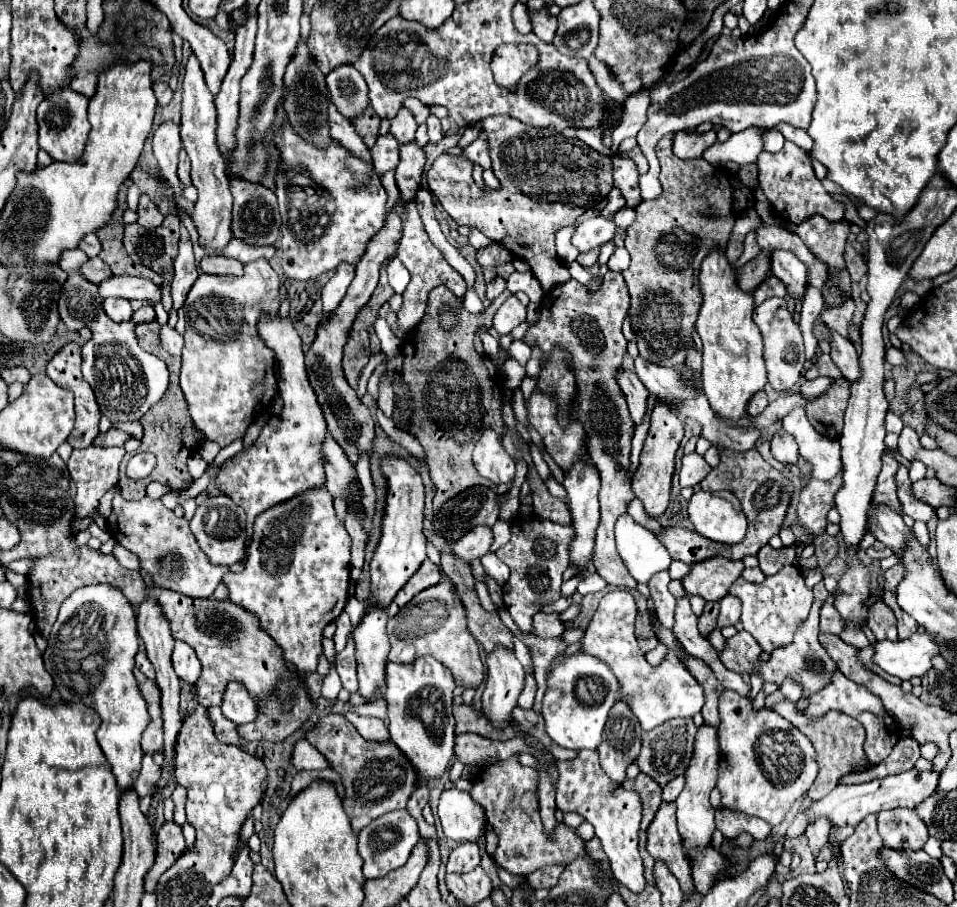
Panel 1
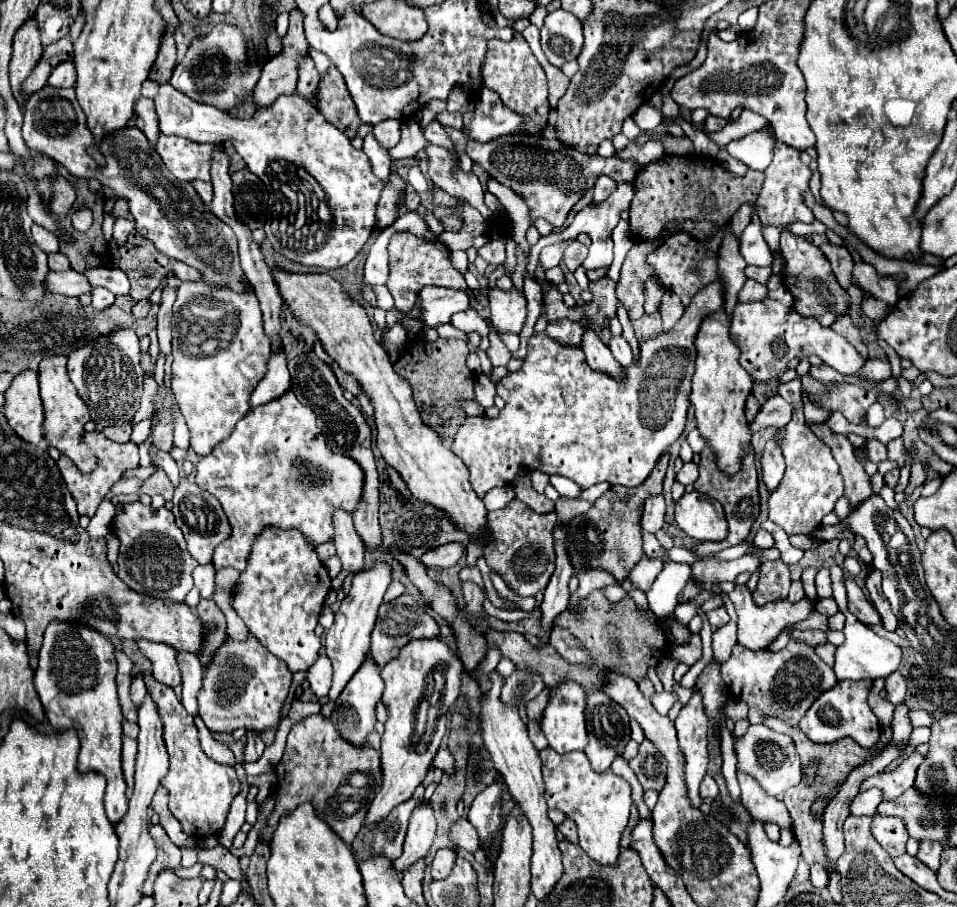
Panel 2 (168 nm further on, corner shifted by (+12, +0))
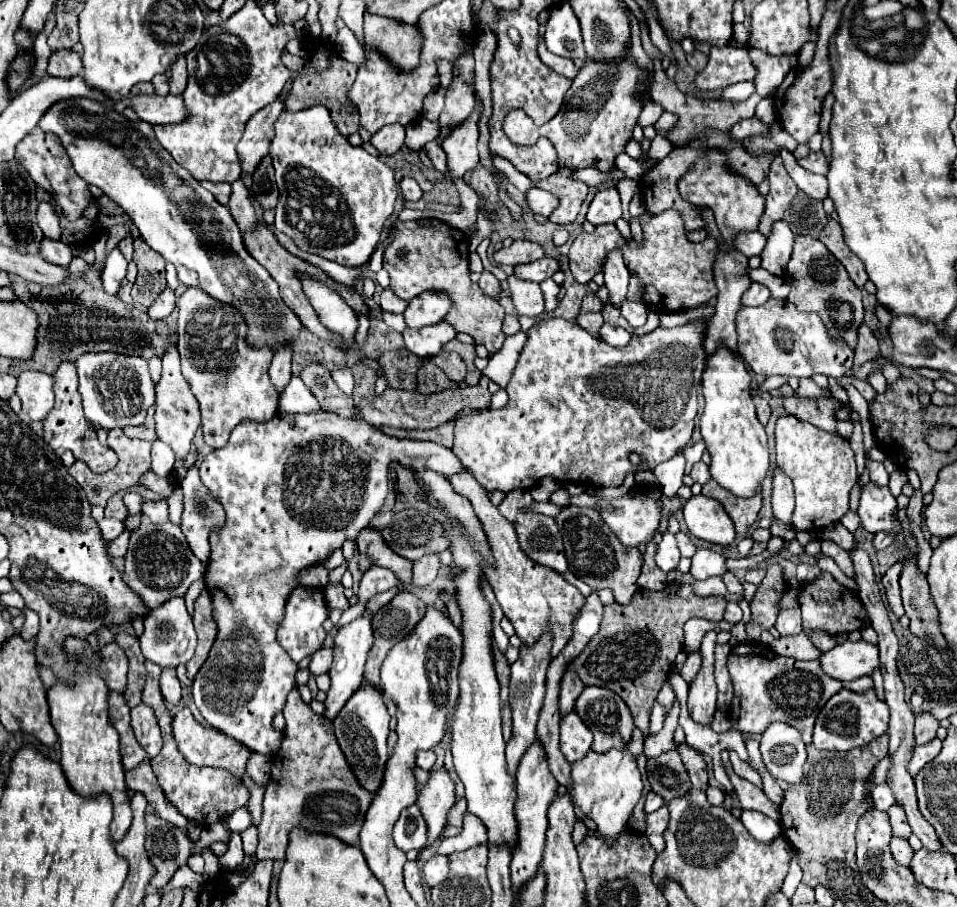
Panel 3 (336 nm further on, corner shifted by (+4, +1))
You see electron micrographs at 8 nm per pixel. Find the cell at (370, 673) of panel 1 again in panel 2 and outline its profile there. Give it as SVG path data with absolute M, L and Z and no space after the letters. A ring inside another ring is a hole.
M371 657L365 659L365 663L359 667L359 671L351 677L351 681L347 683L347 687L343 689L343 693L339 695L339 699L335 701L335 711L331 715L331 721L335 725L335 729L355 747L365 747L367 745L367 735L371 731L375 731L375 707L381 701L381 693L383 693L383 679L379 675L379 667L375 665L375 661Z

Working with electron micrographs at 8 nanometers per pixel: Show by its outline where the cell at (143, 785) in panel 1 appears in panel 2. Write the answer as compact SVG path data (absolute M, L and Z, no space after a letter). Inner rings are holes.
M123 735L123 751L121 751L121 765L127 789L133 789L133 771L135 771L135 757L137 757L137 741Z

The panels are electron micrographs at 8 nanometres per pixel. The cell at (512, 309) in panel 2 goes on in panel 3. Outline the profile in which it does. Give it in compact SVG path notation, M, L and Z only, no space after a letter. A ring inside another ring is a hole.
M515 274L509 276L509 290L511 300L519 316L539 316L545 310L543 292L537 282L521 280Z

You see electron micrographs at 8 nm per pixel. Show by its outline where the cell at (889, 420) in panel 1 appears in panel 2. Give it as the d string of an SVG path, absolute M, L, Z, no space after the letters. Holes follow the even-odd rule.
M877 401L868 409L867 413L868 425L871 427L879 427L885 421L883 406Z

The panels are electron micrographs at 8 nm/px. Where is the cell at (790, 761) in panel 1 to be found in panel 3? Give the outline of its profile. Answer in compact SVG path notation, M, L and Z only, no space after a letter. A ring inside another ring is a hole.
M781 722L771 724L761 738L761 754L765 768L773 778L785 784L799 784L803 780L807 752L805 742L795 728Z

